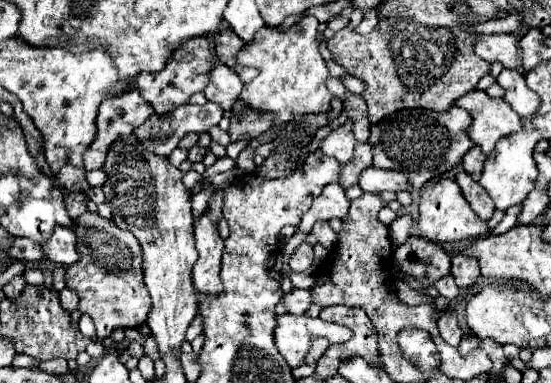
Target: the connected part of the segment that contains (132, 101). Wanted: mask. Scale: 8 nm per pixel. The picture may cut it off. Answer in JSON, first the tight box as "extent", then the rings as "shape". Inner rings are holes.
{"extent":[84,90,154,172],"shape":[[[130,90],[102,102],[100,114],[96,120],[98,124],[96,140],[84,154],[86,170],[90,172],[96,168],[102,168],[102,162],[106,160],[110,146],[118,138],[132,134],[152,114],[154,114],[154,108],[140,96],[138,90]]]}

